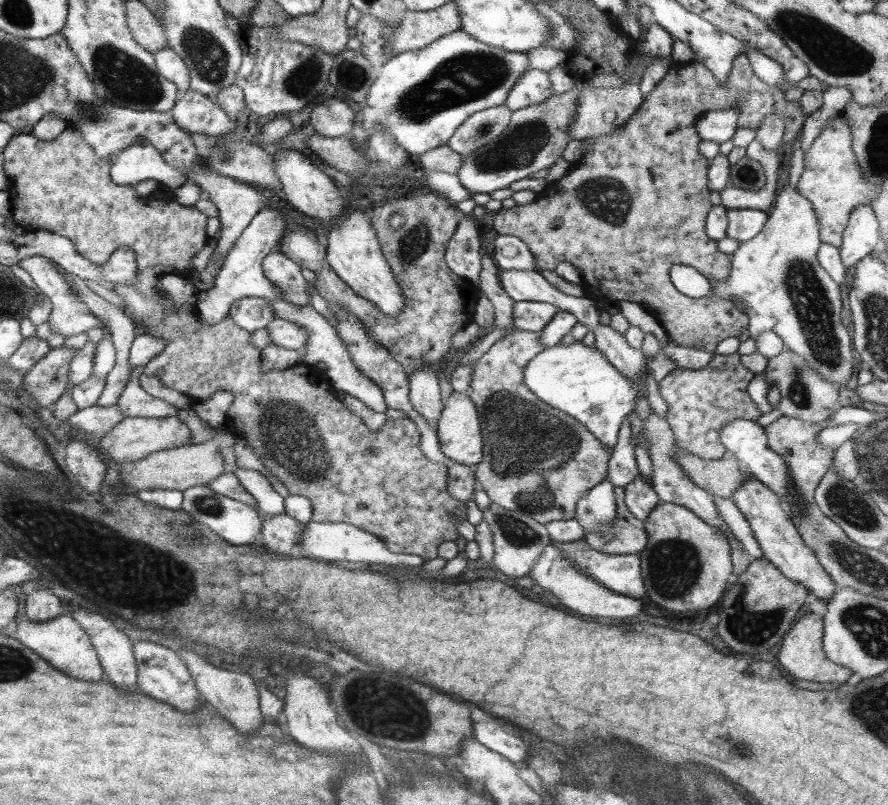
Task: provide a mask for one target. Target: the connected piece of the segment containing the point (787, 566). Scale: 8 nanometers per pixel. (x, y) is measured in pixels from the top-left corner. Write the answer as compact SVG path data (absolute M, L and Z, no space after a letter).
M751 475L733 492L731 499L740 512L744 513L764 558L776 565L784 576L796 583L803 584L809 592L813 592L817 599L828 603L837 591L837 586L820 564L815 552L801 539L796 525L785 506L782 505L779 496Z

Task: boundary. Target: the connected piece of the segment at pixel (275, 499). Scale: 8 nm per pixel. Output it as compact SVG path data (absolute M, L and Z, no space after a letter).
M236 466L233 473L238 477L240 484L256 500L256 510L258 510L262 518L285 512L285 499L274 490L274 487L263 474L256 472L256 470L240 468L238 466Z

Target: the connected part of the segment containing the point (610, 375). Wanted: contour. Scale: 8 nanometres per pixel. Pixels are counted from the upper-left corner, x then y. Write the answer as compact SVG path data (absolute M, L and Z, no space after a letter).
M575 341L570 346L563 346L559 343L551 348L542 350L540 354L534 356L526 367L524 367L524 385L532 391L542 402L558 408L565 412L568 416L575 418L578 422L586 425L586 428L609 450L614 450L619 428L622 426L624 419L633 412L636 402L640 396L647 394L646 378L650 371L646 368L645 376L641 376L639 380L631 380L608 362L608 359L596 349L596 346L586 347L586 344Z

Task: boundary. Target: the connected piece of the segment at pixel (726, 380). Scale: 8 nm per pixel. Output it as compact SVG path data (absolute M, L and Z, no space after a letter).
M714 354L705 368L672 370L658 383L660 395L668 406L667 421L674 433L675 444L692 456L698 456L700 460L717 460L724 457L727 448L722 444L720 431L725 424L737 418L745 418L754 422L758 422L760 418L761 412L758 405L754 404L747 394L748 384L755 374L742 366L740 358L741 356L737 354L729 356Z

